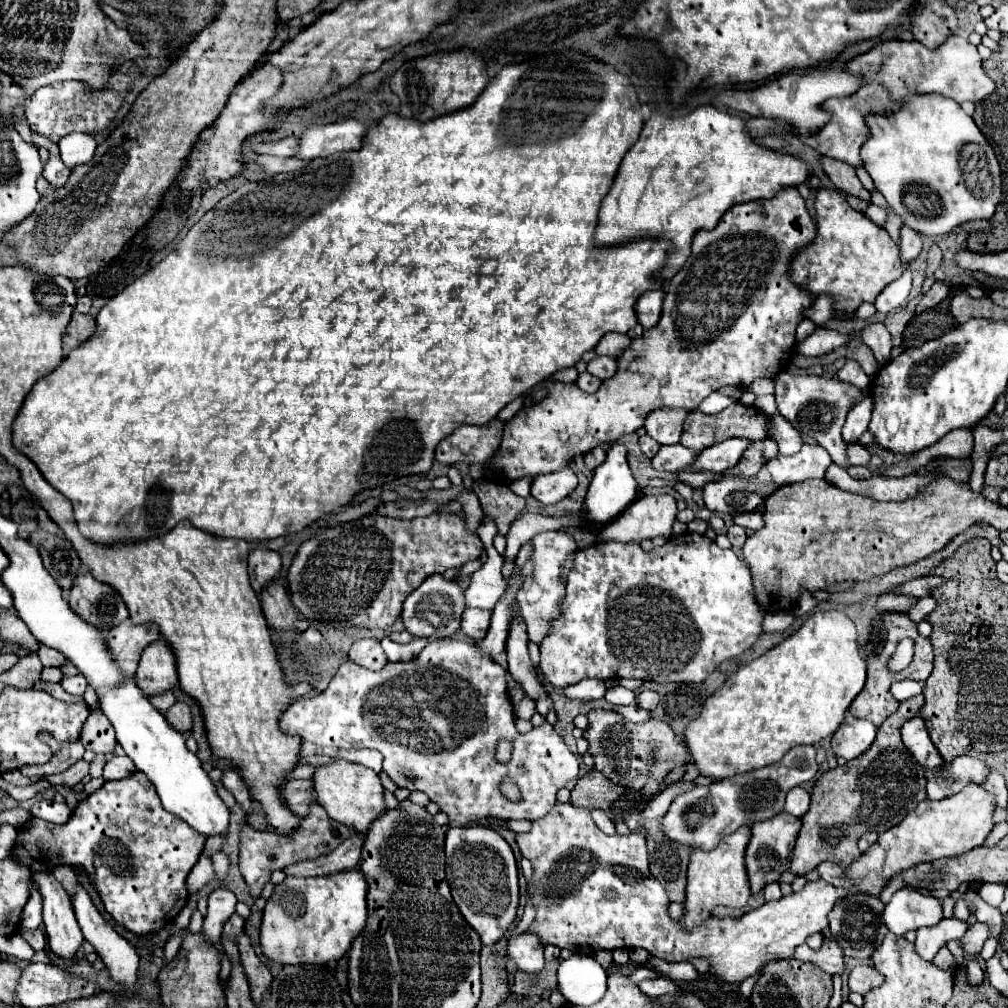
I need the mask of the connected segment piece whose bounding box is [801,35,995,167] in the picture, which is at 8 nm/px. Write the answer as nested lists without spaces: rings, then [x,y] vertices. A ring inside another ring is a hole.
[[[955,35],[947,37],[937,49],[927,49],[919,41],[883,41],[877,43],[871,51],[855,57],[847,67],[851,73],[865,75],[867,83],[863,85],[863,89],[849,95],[847,99],[829,99],[825,107],[833,113],[831,121],[817,135],[801,139],[821,155],[845,161],[853,167],[861,165],[859,149],[869,135],[863,115],[871,111],[891,111],[895,109],[897,101],[913,93],[939,93],[951,97],[957,103],[977,103],[995,89],[995,81],[981,69],[977,47],[971,45],[967,39]]]

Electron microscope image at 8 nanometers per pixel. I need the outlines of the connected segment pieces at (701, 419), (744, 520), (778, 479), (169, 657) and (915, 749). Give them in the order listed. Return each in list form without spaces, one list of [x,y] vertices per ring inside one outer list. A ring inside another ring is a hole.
[[[741,401],[731,403],[727,409],[723,409],[717,415],[703,415],[701,411],[693,411],[691,415],[687,415],[685,423],[683,423],[683,435],[681,435],[681,445],[693,451],[703,451],[705,447],[711,447],[713,443],[731,439],[731,437],[743,437],[749,441],[757,441],[757,439],[765,439],[767,435],[767,415],[763,415],[761,411],[757,411],[755,407],[747,407]]]
[[[753,511],[753,513],[741,513],[741,515],[735,515],[733,517],[733,523],[735,525],[741,525],[749,531],[757,531],[761,529],[765,523],[763,523],[763,515],[759,511]]]
[[[803,445],[795,455],[777,455],[765,465],[777,485],[791,485],[805,479],[823,479],[829,467],[829,455],[819,445]]]
[[[159,639],[143,651],[135,681],[145,697],[171,691],[177,685],[175,659],[169,645],[165,645],[165,641]]]
[[[921,717],[909,719],[901,727],[901,737],[903,737],[905,747],[911,751],[911,755],[917,759],[919,765],[923,765],[927,769],[933,769],[933,767],[943,765],[943,759],[941,759],[939,751],[935,749],[933,741],[929,739],[925,721]]]

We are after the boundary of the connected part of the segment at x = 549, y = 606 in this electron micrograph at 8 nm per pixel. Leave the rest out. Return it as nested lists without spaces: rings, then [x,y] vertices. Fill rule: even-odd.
[[[561,531],[539,533],[531,539],[531,545],[533,545],[533,555],[521,567],[523,583],[519,587],[517,601],[519,601],[519,613],[525,619],[525,625],[527,625],[527,631],[529,631],[529,641],[539,645],[551,633],[551,621],[561,615],[559,603],[565,595],[567,573],[573,567],[573,557],[571,555],[579,547],[575,545],[573,537],[569,537],[567,533],[561,533]]]

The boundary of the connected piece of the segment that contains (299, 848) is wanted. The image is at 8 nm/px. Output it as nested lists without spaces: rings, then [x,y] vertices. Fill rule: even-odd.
[[[313,803],[311,813],[301,821],[301,827],[293,831],[291,837],[281,837],[275,831],[257,831],[249,825],[243,825],[241,829],[241,847],[239,847],[239,869],[249,885],[251,897],[257,899],[263,885],[269,883],[269,877],[275,869],[283,869],[295,861],[305,861],[313,857],[321,857],[331,853],[335,847],[339,847],[347,837],[355,835],[351,829],[345,829],[341,823],[335,823],[329,819],[329,815],[323,811],[319,803]]]

